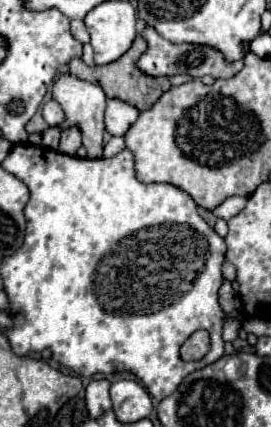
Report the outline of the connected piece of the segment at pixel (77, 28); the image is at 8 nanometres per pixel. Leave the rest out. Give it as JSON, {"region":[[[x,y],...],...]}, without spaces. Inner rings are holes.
{"region":[[[71,20],[71,34],[73,34],[79,42],[83,42],[83,44],[89,42],[89,32],[87,32],[83,20]]]}

